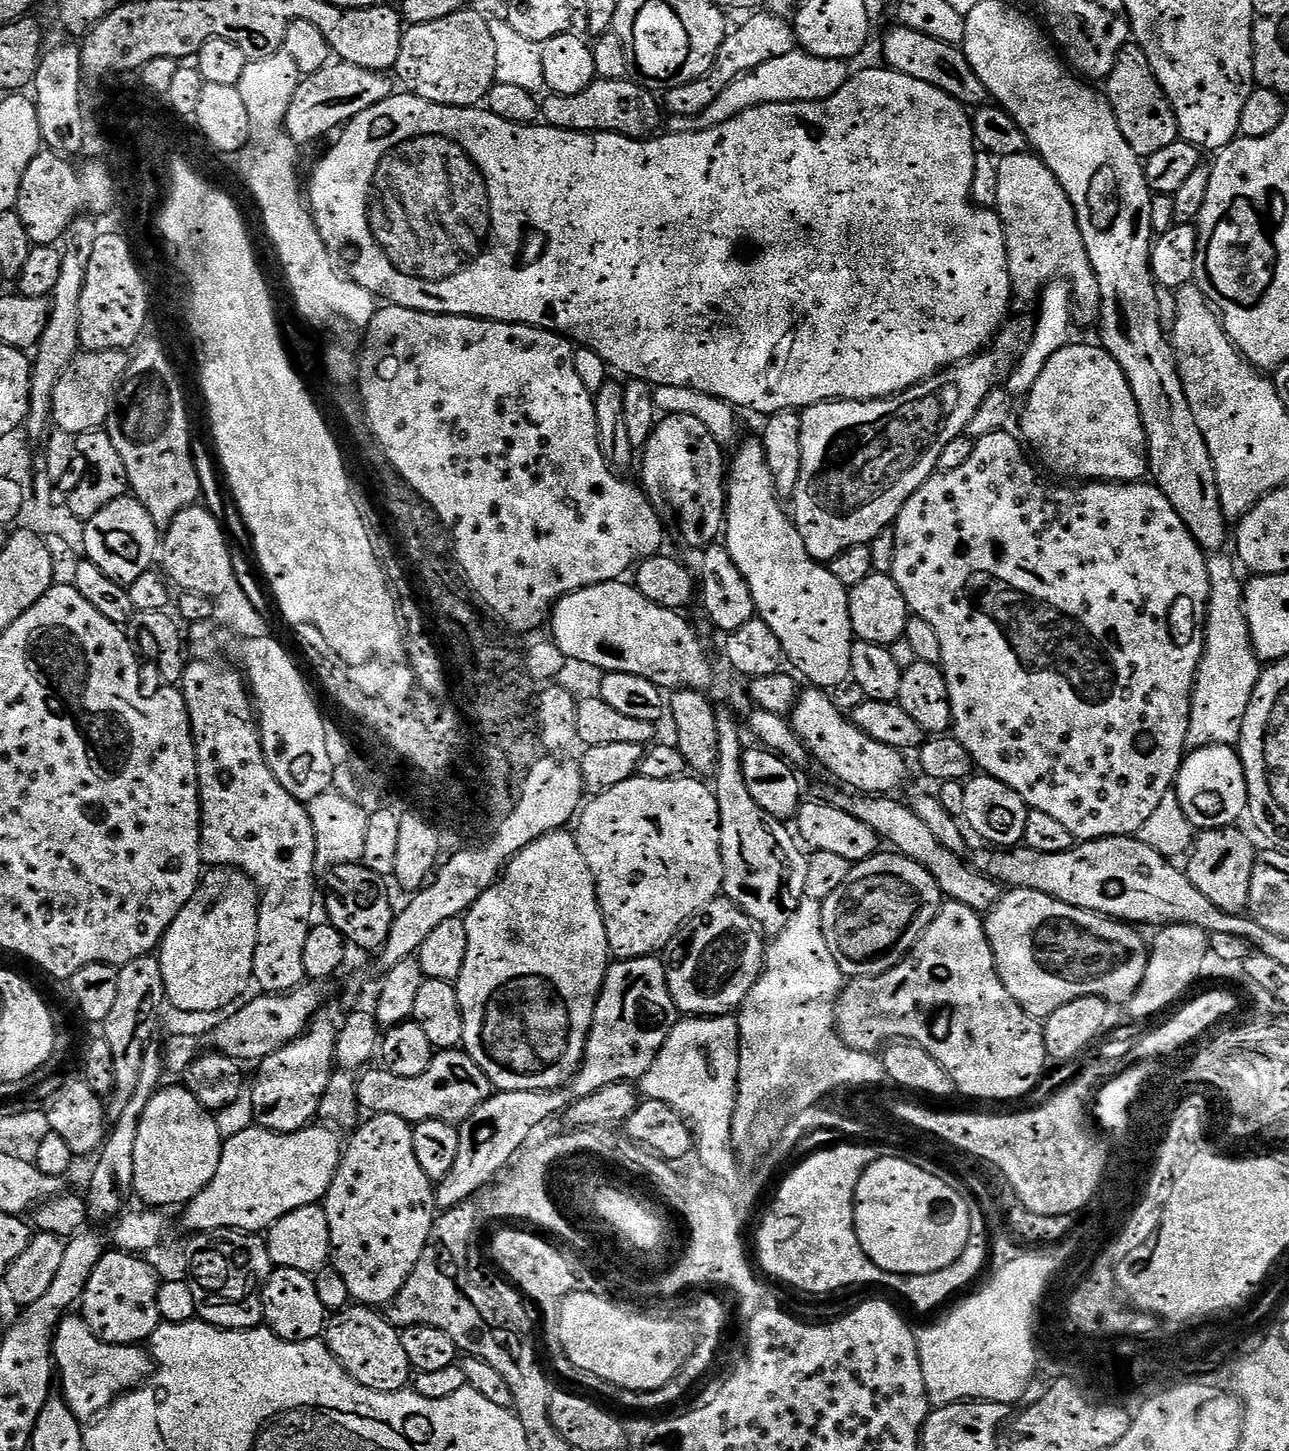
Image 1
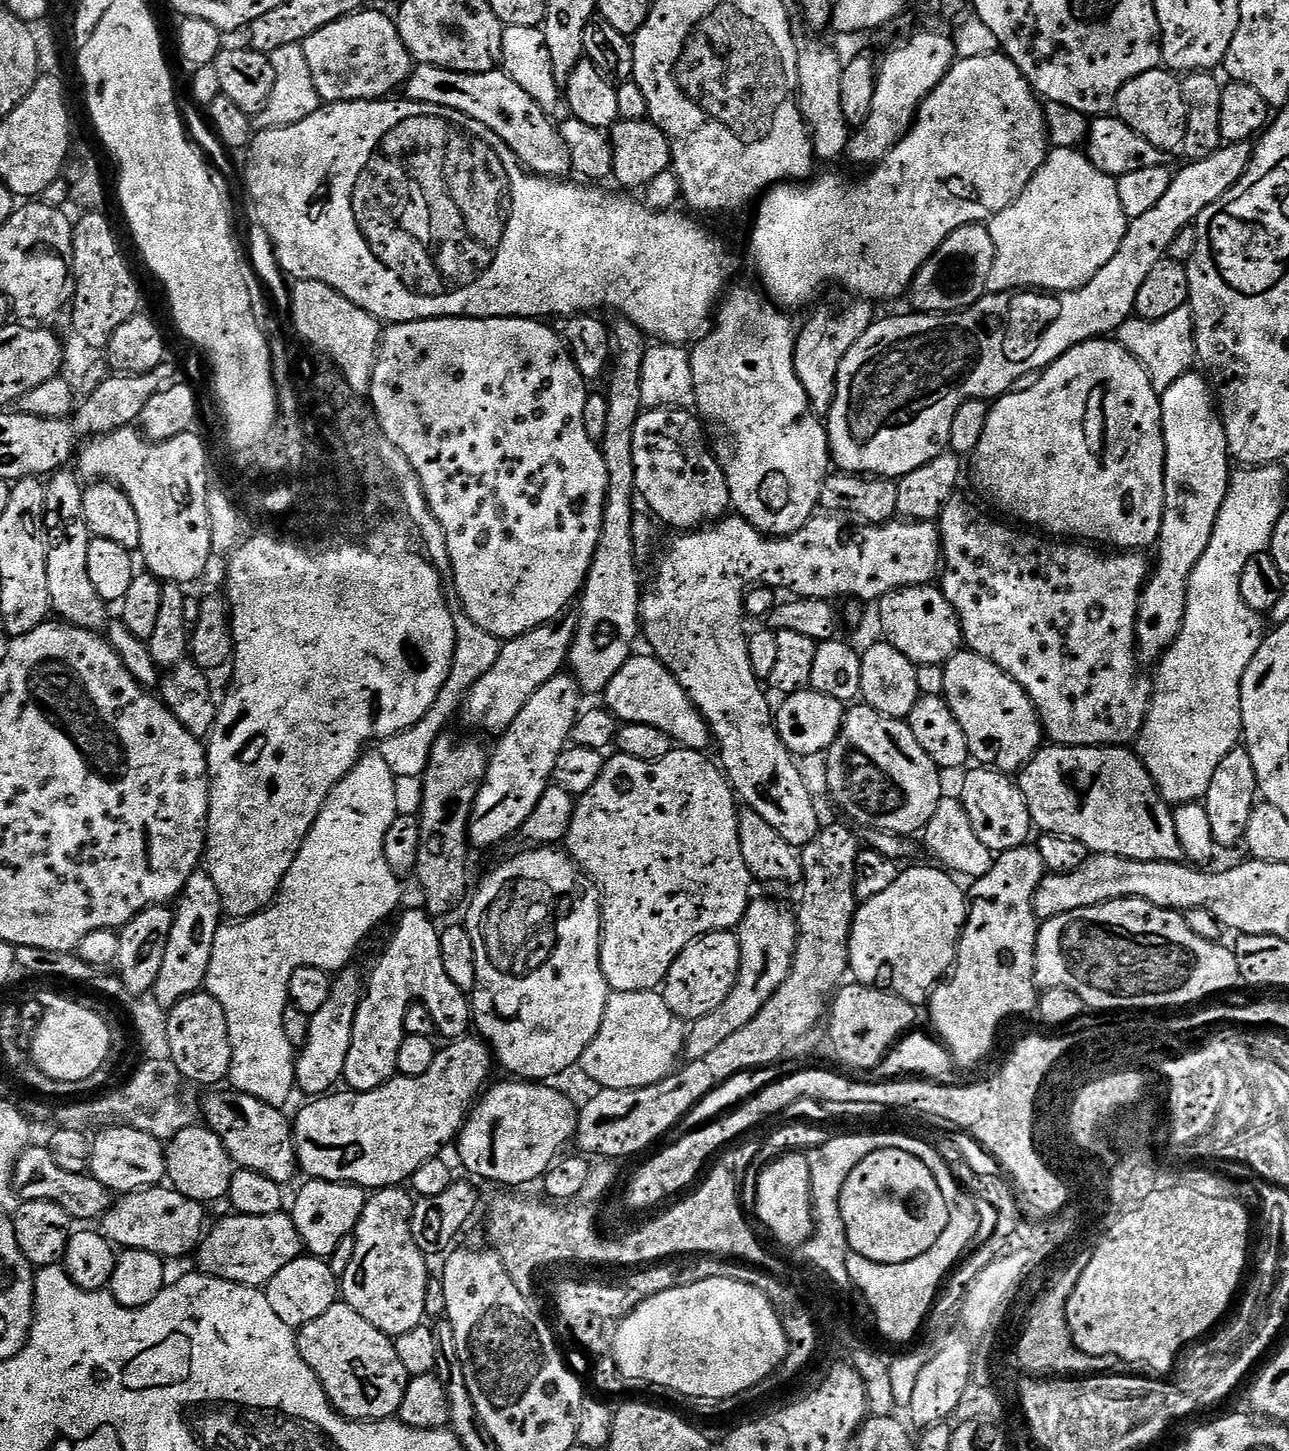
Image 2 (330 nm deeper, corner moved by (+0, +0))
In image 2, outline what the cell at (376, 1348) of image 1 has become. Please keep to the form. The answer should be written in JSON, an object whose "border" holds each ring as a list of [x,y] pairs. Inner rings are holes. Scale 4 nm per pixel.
{"border":[[[338,1302],[296,1332],[300,1357],[322,1382],[328,1401],[348,1420],[391,1420],[402,1406],[409,1374],[398,1358],[393,1337],[370,1326],[358,1310]]]}

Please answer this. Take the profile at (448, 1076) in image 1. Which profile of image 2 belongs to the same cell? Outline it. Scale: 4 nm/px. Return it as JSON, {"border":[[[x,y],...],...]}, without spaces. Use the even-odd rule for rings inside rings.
{"border":[[[508,1078],[505,1084],[494,1084],[469,1112],[454,1149],[469,1177],[512,1186],[539,1181],[556,1162],[562,1148],[575,1139],[577,1103],[544,1082]]]}

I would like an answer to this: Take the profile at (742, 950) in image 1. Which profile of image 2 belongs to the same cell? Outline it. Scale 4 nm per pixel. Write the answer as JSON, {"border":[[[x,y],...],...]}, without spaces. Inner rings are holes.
{"border":[[[735,931],[707,932],[698,937],[670,966],[668,976],[662,985],[662,995],[666,1006],[679,1020],[691,1022],[718,1010],[722,1002],[734,990],[734,982],[740,969],[740,938]]]}

